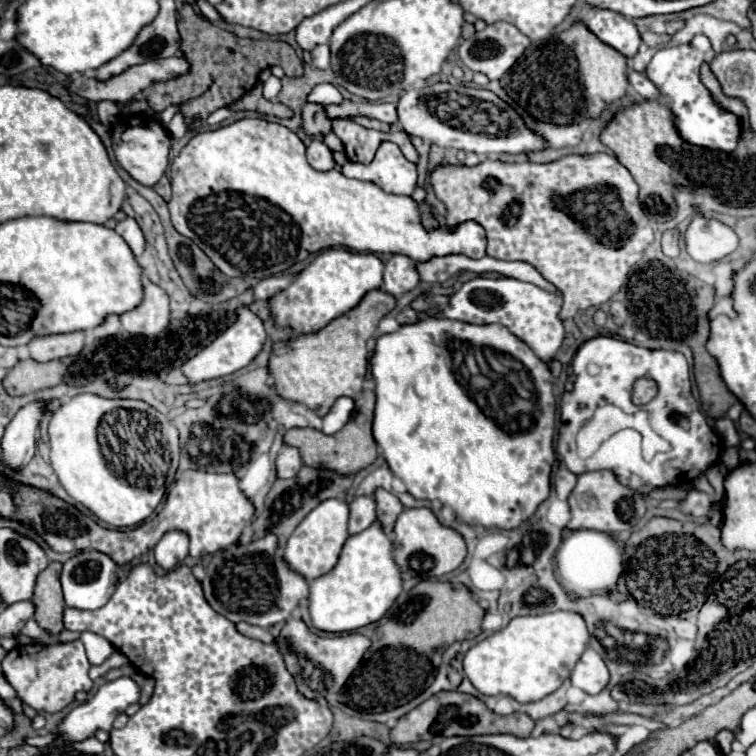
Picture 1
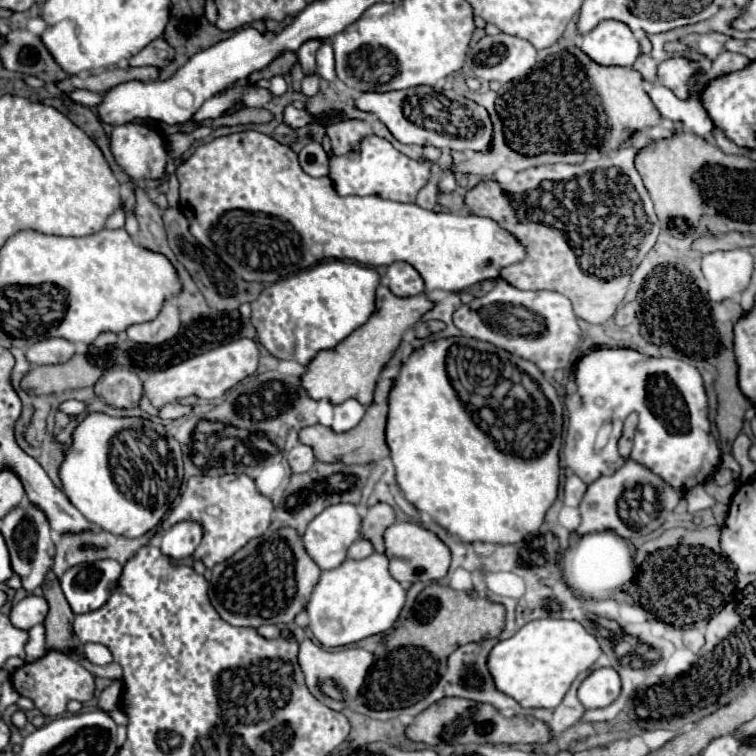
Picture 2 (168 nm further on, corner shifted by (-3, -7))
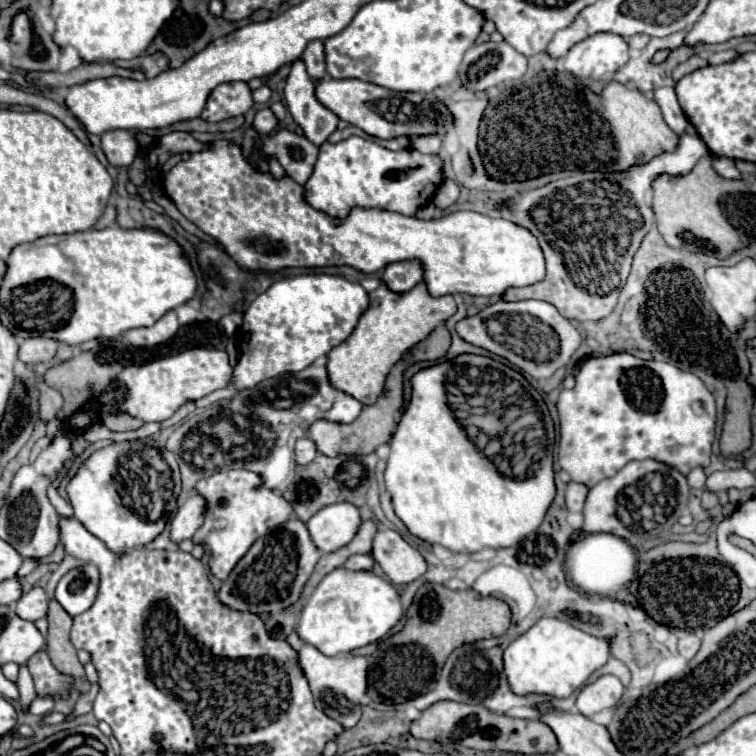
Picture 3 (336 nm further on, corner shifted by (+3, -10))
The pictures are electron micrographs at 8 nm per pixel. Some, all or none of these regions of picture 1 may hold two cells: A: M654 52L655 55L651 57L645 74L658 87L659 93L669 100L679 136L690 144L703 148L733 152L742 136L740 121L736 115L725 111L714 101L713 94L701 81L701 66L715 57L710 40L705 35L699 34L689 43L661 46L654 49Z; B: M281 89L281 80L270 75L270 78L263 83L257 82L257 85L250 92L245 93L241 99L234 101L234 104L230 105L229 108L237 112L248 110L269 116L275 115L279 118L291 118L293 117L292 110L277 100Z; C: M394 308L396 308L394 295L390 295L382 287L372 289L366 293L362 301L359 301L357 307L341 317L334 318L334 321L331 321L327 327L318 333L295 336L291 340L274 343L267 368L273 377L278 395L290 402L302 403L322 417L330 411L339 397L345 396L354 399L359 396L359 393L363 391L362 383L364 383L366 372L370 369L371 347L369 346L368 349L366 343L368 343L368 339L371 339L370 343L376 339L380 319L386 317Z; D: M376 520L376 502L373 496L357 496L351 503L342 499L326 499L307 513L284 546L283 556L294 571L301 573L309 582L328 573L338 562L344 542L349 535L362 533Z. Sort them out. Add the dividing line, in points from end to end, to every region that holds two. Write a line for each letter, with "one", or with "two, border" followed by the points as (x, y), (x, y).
A: one
B: two, border (261, 83), (261, 93), (269, 100), (276, 100)
C: one
D: two, border (349, 504), (347, 521), (347, 532), (349, 534)

